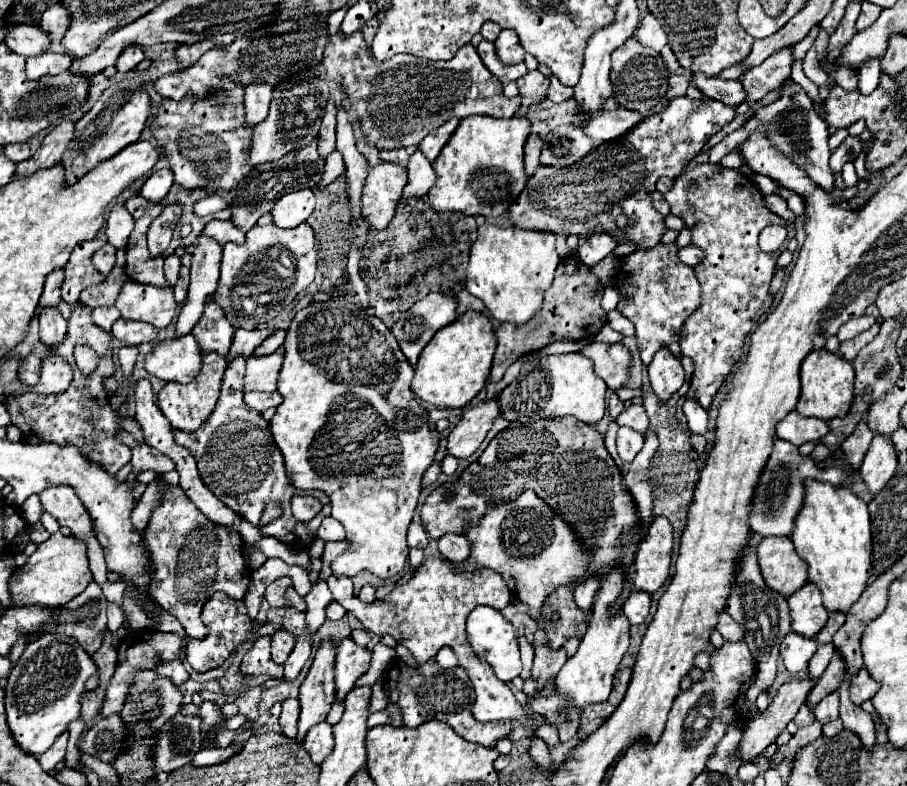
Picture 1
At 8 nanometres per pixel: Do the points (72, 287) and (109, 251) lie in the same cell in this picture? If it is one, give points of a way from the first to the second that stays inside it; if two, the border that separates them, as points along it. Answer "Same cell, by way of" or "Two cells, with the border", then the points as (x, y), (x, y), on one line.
Two cells, with the border (107, 277), (95, 268), (95, 265), (92, 263), (92, 257), (97, 250), (100, 250), (108, 243)

